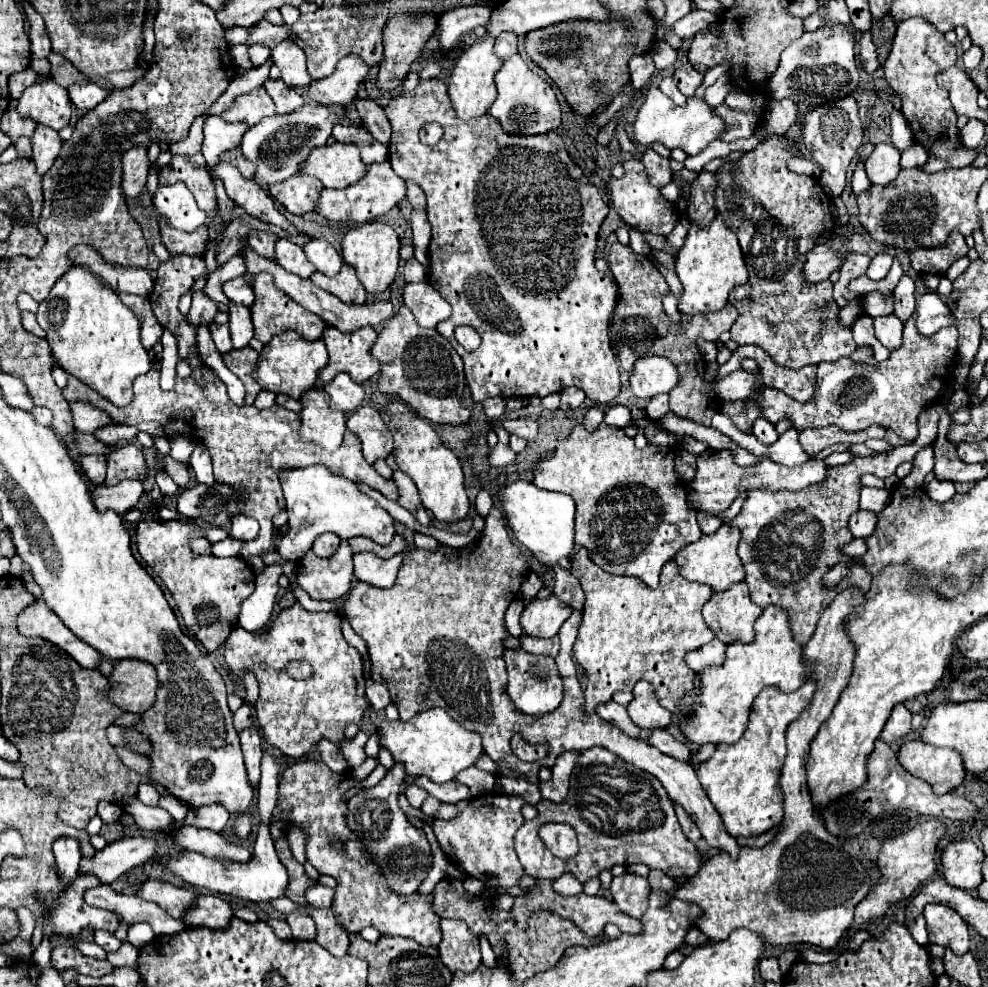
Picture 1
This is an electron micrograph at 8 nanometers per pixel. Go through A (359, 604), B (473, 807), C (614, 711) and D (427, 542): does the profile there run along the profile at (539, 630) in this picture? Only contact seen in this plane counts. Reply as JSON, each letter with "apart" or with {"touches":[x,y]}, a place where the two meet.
{"A":{"touches":[564,622]},"B":"apart","C":"apart","D":"apart"}

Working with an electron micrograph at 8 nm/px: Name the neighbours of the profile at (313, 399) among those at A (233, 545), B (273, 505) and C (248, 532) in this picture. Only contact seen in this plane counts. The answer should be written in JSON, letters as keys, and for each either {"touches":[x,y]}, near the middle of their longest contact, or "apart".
{"A":"apart","B":{"touches":[314,442]},"C":"apart"}

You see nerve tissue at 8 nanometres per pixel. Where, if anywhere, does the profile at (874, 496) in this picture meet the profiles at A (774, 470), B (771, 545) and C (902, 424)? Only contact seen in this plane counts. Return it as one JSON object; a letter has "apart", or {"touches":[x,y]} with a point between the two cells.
{"A":"apart","B":{"touches":[858,498]},"C":"apart"}

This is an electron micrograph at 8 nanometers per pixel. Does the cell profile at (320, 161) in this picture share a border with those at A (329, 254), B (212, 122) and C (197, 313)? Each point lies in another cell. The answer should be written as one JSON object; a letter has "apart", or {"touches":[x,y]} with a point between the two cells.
{"A":"apart","B":"apart","C":"apart"}

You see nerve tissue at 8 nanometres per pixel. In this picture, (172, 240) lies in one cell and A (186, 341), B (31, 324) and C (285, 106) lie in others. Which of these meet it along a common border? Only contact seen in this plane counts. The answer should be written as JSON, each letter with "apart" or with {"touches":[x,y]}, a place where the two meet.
{"A":{"touches":[187,254]},"B":"apart","C":"apart"}

